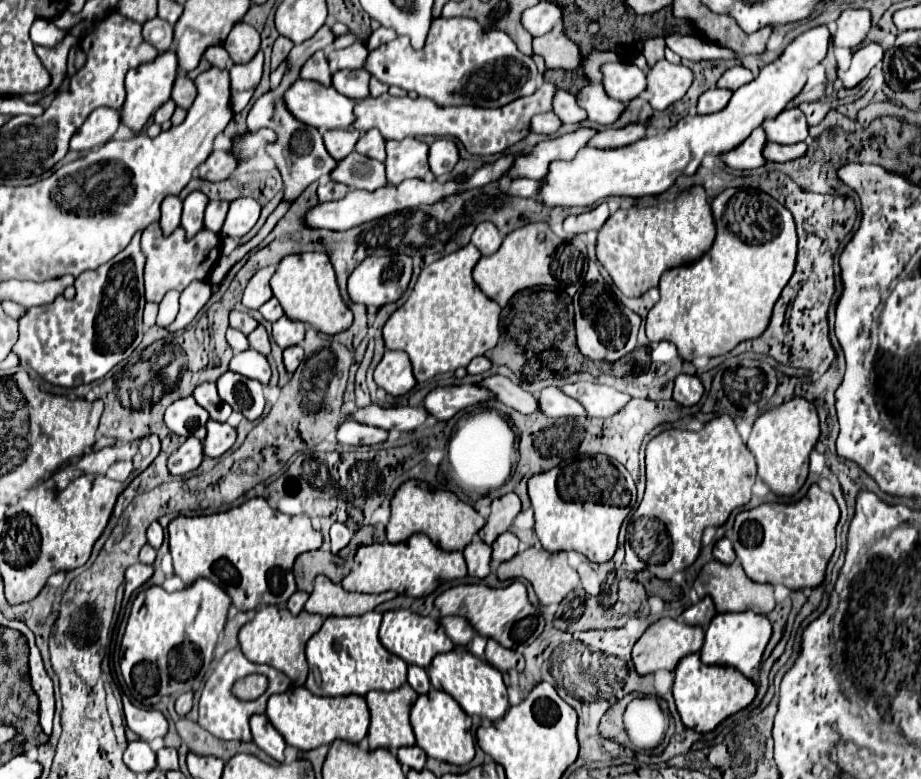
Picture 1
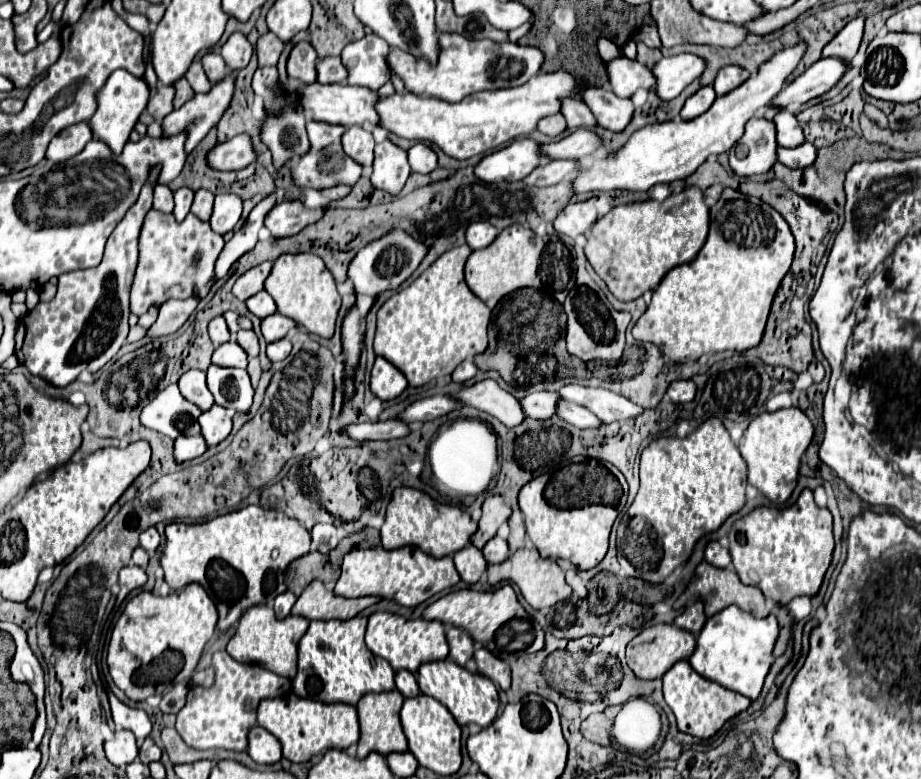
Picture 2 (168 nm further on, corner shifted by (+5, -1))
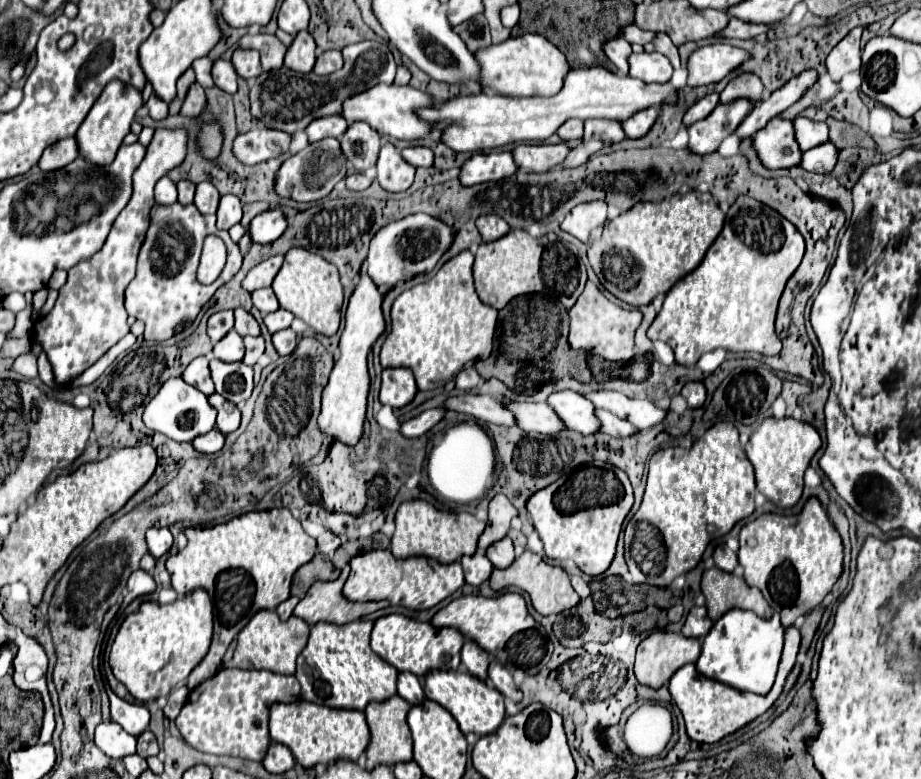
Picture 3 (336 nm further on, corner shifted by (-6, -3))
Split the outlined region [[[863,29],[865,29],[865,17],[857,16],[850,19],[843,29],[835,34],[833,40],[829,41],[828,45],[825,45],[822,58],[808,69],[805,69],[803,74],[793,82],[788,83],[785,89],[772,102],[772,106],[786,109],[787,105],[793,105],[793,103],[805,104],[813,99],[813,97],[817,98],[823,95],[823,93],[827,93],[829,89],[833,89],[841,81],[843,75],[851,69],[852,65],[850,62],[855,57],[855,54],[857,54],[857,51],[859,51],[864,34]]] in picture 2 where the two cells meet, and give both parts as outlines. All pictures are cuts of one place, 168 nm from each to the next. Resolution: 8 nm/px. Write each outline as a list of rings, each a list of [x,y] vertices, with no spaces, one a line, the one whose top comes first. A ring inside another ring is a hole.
[[[857,16],[850,19],[843,29],[835,34],[833,40],[825,45],[822,58],[837,57],[850,63],[859,51],[864,34],[863,29],[865,29],[865,17]]]
[[[837,57],[821,58],[777,95],[772,106],[786,109],[787,105],[805,104],[829,89],[833,89],[852,65]]]

